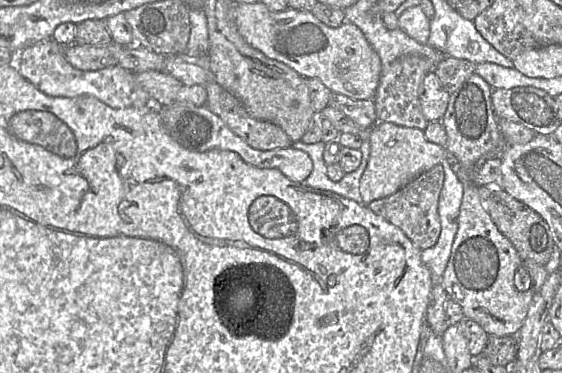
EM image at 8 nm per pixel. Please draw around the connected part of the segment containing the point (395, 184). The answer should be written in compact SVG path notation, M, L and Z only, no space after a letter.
M378 122L368 133L370 155L359 183L359 192L364 205L388 197L411 180L439 165L446 157L445 147L429 142L424 131L398 126L389 122Z

